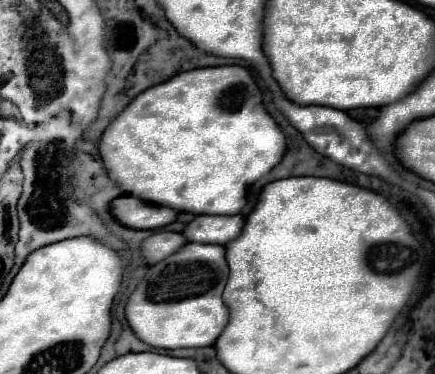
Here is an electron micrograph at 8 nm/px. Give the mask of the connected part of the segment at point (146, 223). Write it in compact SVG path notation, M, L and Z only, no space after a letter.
M121 195L111 203L111 209L117 221L131 229L161 229L175 223L179 217L179 211L175 209L153 205L133 195Z

